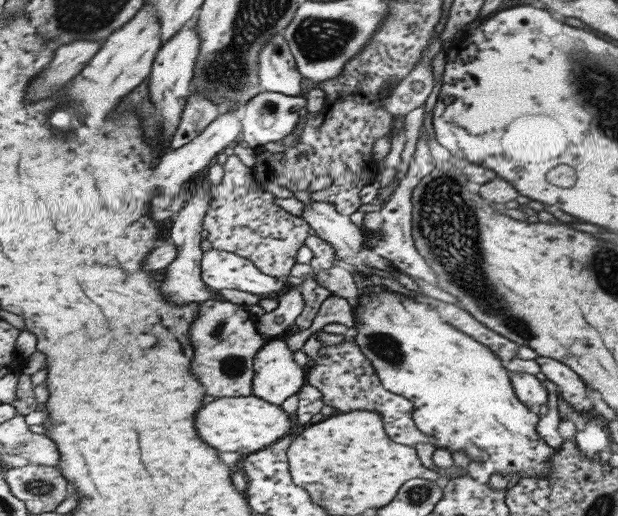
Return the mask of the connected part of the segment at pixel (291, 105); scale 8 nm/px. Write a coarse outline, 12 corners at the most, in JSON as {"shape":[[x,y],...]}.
{"shape":[[264,91],[242,110],[253,150],[282,141],[299,122],[304,96]]}

